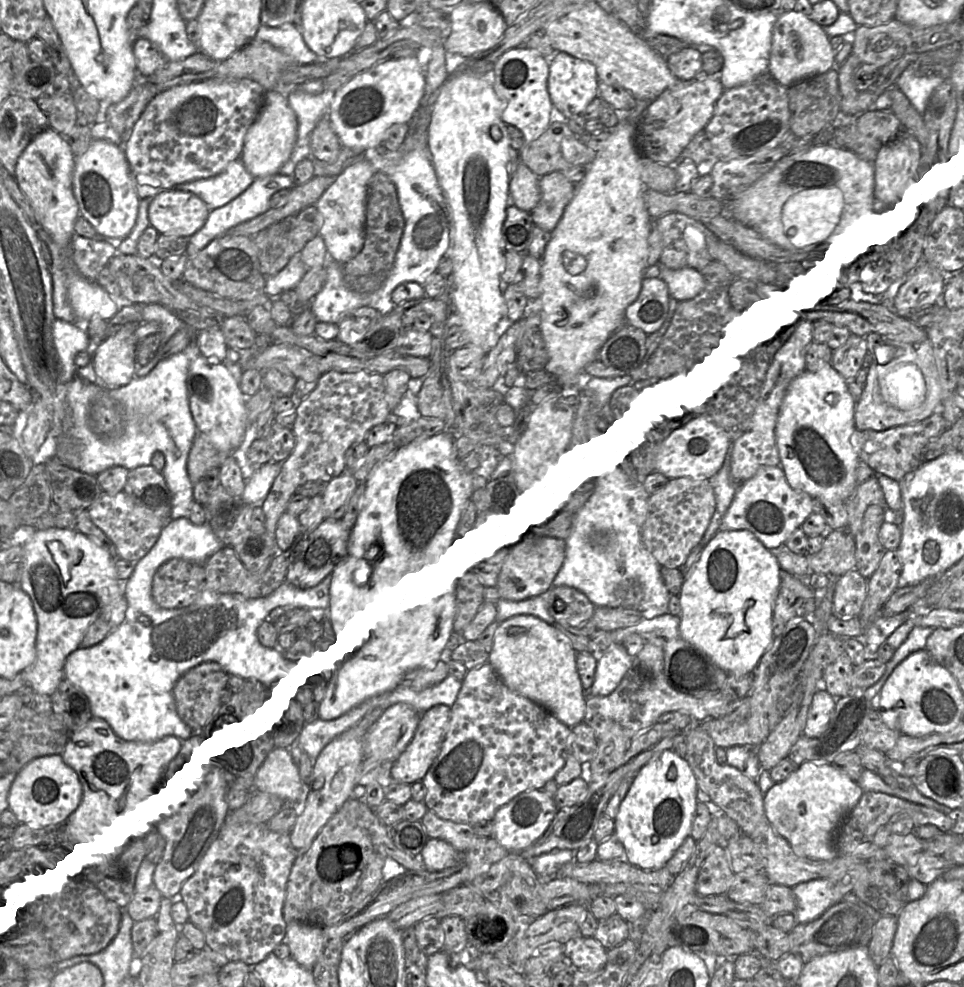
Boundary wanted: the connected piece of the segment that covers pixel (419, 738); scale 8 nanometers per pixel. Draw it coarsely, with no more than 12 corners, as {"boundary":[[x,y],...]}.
{"boundary":[[451,708],[421,714],[393,762],[391,781],[423,780],[438,756]]}

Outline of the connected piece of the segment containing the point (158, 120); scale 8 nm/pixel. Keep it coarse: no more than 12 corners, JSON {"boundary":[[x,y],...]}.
{"boundary":[[265,93],[155,95],[123,145],[140,200],[240,159]]}

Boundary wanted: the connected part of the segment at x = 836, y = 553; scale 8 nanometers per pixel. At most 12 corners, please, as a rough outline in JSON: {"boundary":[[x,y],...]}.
{"boundary":[[828,530],[806,557],[812,573],[840,577],[856,567],[854,537]]}

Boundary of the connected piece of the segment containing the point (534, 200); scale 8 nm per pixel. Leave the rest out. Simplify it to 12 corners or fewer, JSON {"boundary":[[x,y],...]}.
{"boundary":[[519,163],[509,182],[510,204],[531,212],[539,178]]}

